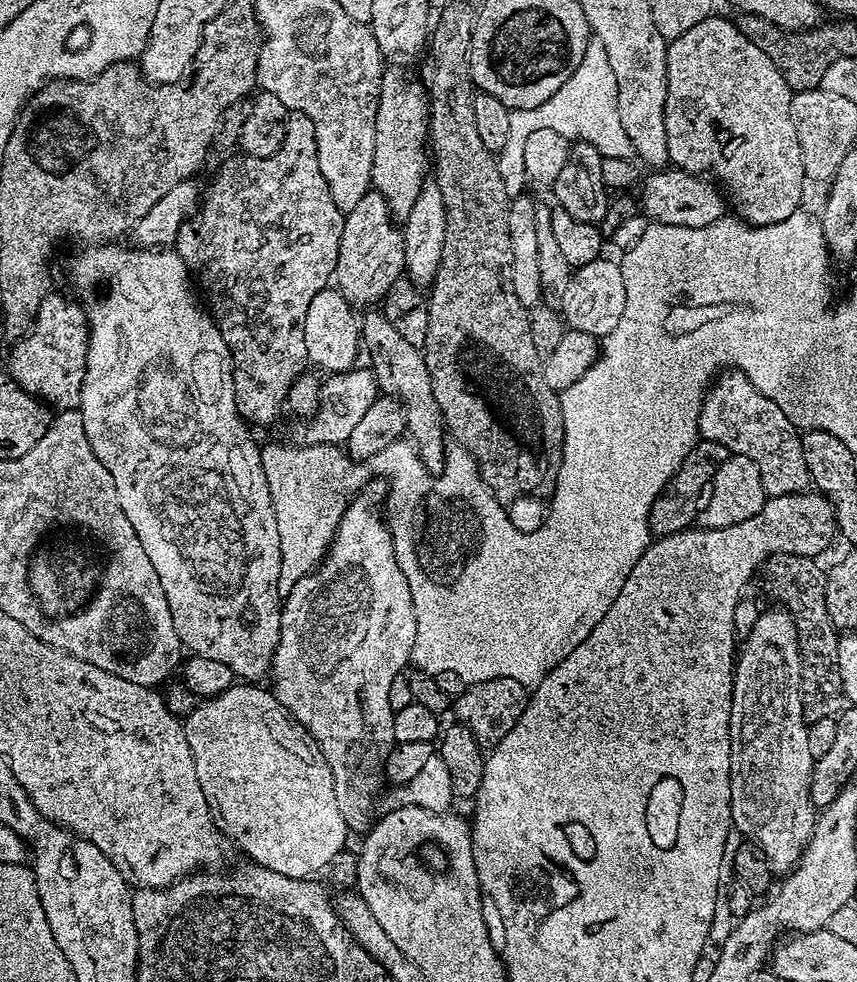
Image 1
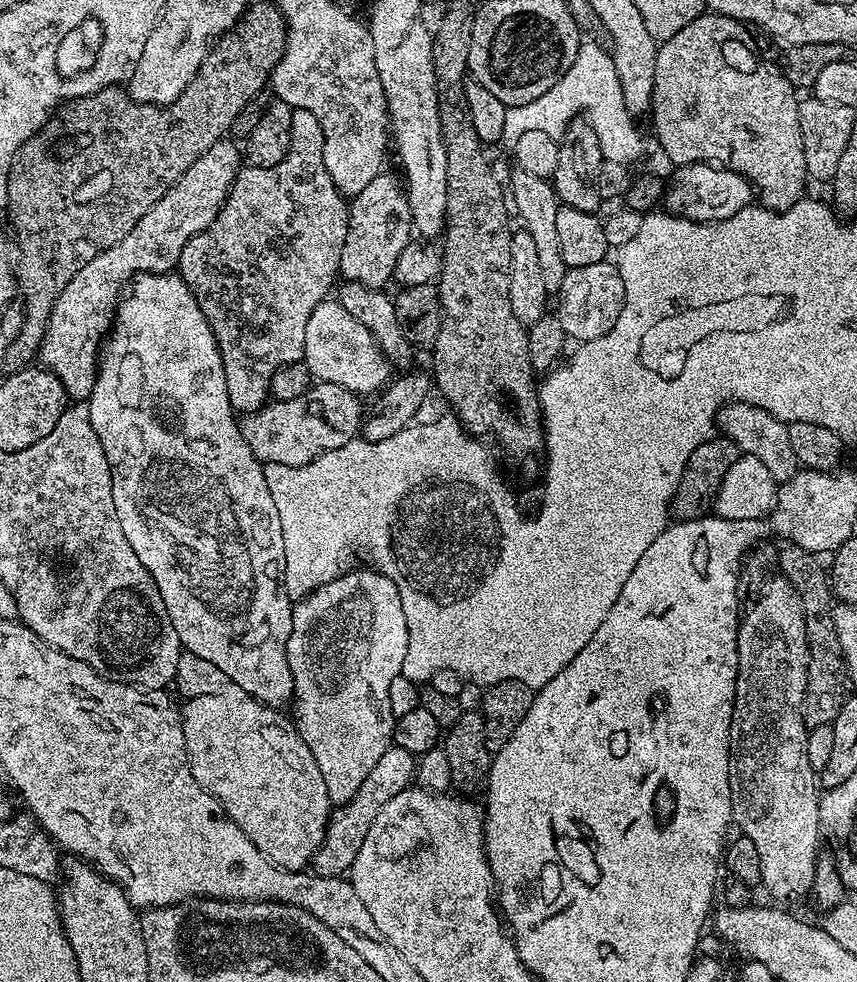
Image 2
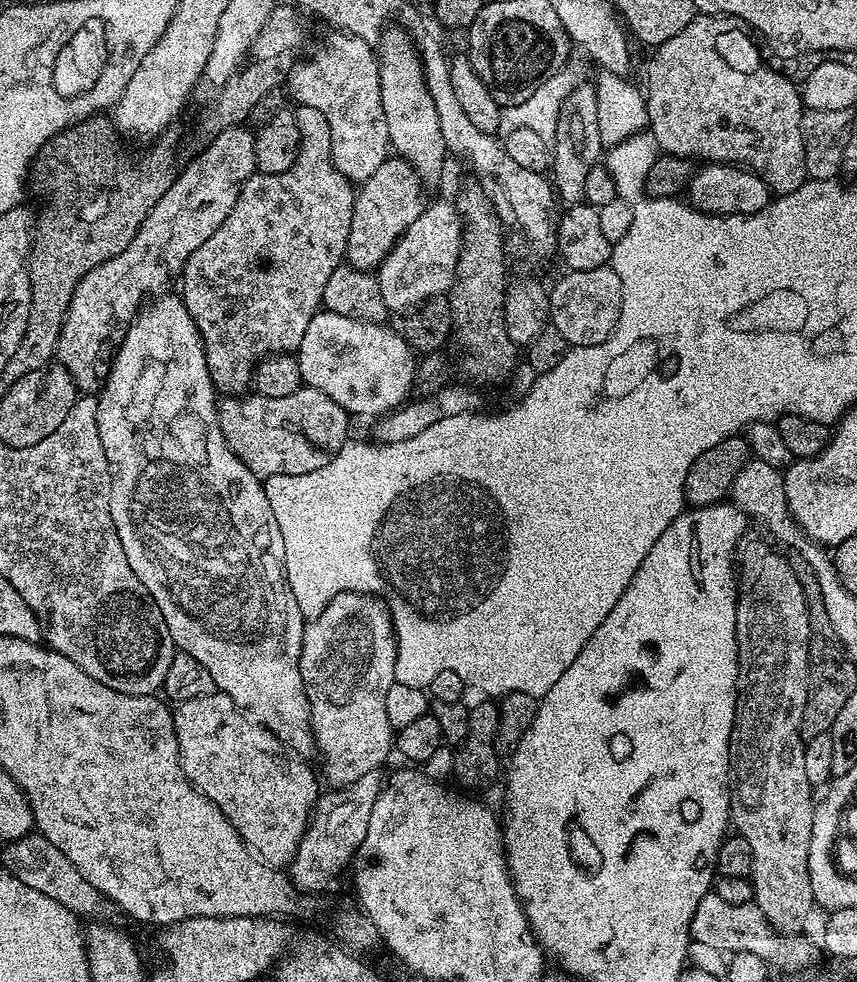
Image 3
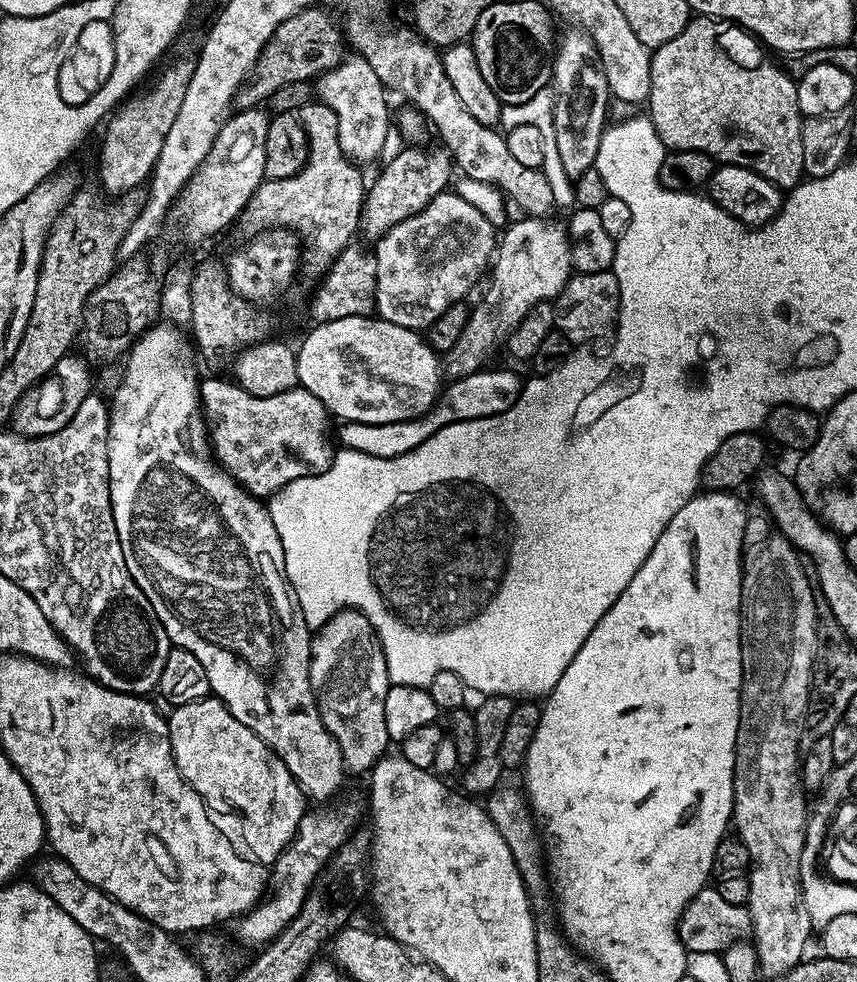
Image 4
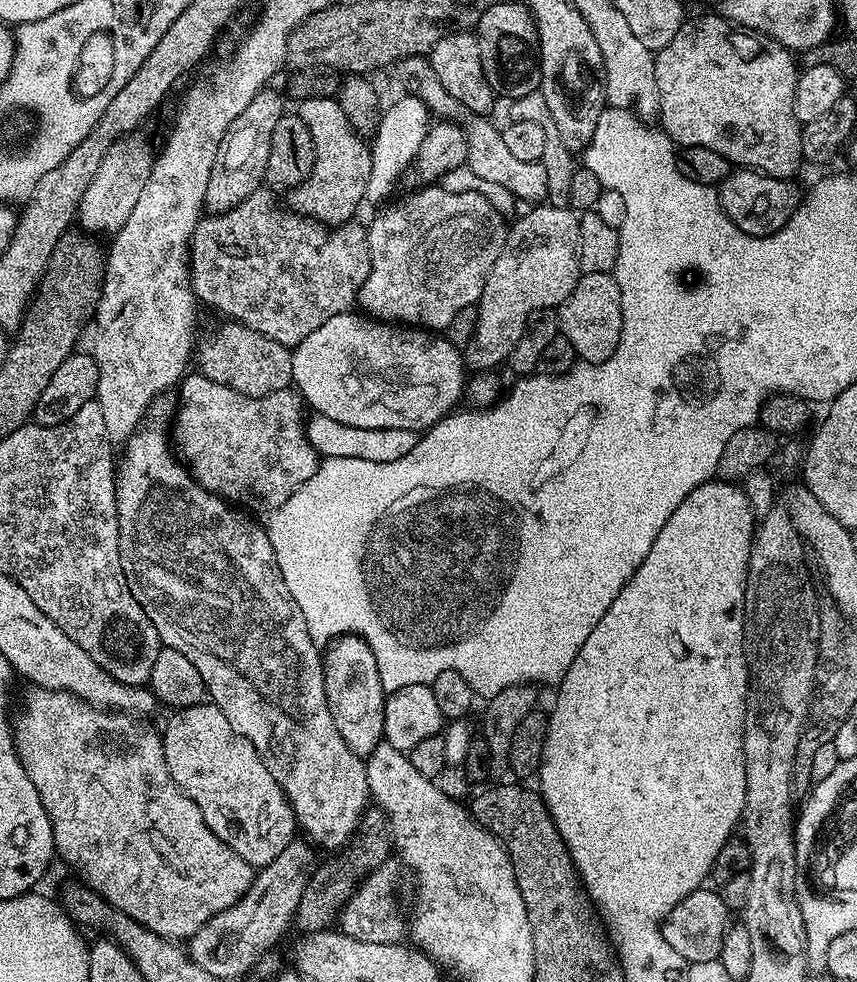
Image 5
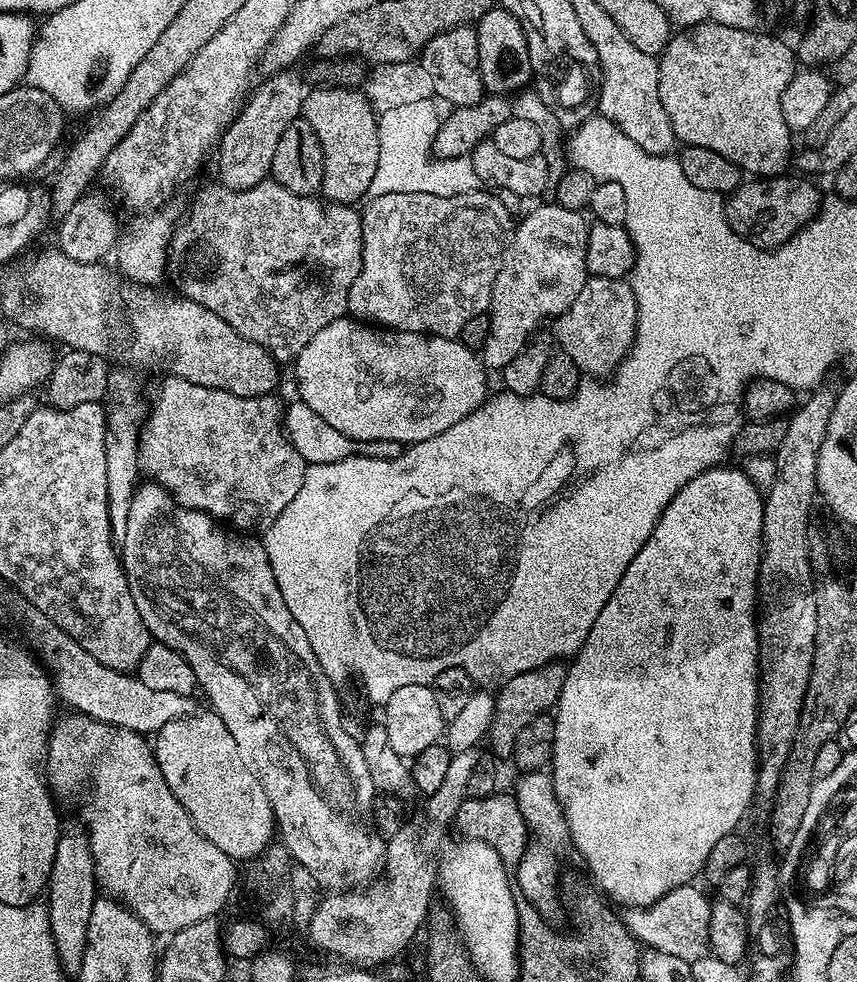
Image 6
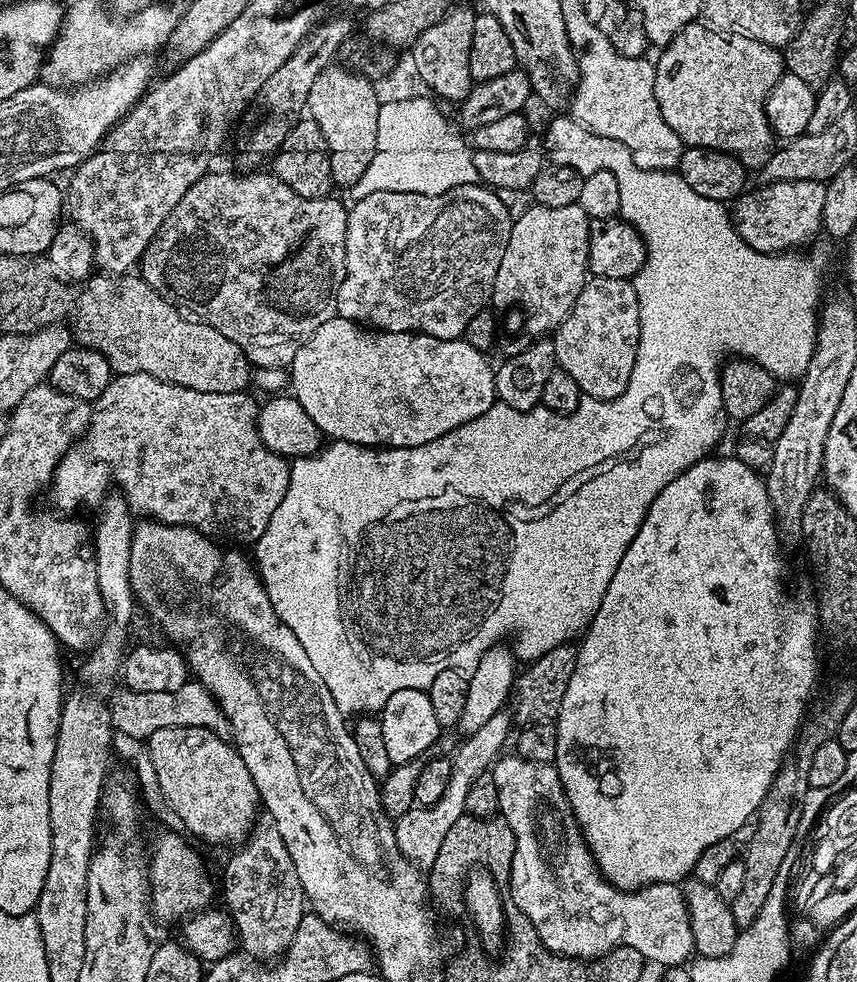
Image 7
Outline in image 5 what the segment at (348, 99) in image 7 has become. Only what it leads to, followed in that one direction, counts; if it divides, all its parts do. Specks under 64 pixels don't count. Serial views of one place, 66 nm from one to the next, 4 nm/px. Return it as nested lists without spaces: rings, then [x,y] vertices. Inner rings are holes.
[[[336,96],[301,100],[298,114],[302,122],[306,122],[310,138],[314,138],[316,161],[309,176],[287,193],[287,207],[329,226],[349,223],[360,204],[365,203],[364,196],[371,170],[372,150],[369,141],[351,124]]]

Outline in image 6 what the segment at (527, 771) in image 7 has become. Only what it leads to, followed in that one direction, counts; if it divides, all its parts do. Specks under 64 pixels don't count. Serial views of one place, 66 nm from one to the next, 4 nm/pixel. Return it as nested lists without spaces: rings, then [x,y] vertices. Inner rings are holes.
[[[547,771],[526,772],[519,778],[514,799],[522,818],[528,823],[532,841],[514,869],[514,884],[519,895],[524,895],[531,907],[537,908],[541,914],[548,914],[556,896],[556,856],[570,852],[572,840],[568,836],[564,811],[554,794],[551,775]],[[695,883],[683,884],[670,890],[654,903],[647,904],[645,908],[627,909],[623,913],[625,916],[622,916],[624,927],[645,949],[672,954],[674,958],[682,958],[689,962],[705,959],[710,952],[708,923],[712,904],[696,887]]]

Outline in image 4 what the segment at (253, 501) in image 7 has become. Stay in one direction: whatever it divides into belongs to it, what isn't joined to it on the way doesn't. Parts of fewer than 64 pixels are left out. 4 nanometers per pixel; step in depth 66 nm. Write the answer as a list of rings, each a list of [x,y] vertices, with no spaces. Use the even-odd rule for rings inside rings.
[[[204,378],[200,380],[200,406],[215,459],[251,496],[271,497],[272,493],[285,488],[291,480],[316,476],[332,465],[334,447],[328,441],[330,413],[322,402],[318,402],[318,398],[314,398],[314,394],[310,394],[310,390],[297,386],[270,397],[255,397],[235,382],[227,384],[224,380]]]

